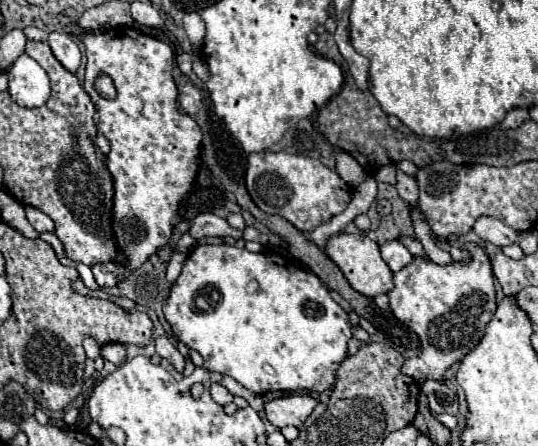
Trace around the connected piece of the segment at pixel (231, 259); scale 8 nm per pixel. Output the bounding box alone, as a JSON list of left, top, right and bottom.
[164,245,352,395]

